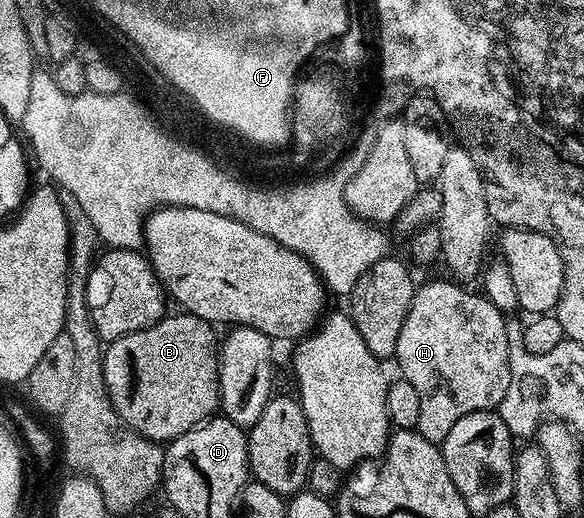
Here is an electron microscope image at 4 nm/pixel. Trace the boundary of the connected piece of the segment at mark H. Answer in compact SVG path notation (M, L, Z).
M455 280L448 281L428 281L425 285L421 284L416 290L414 299L410 303L410 311L406 315L406 323L402 323L402 331L398 334L398 347L396 348L395 364L400 364L399 376L405 381L414 383L415 389L418 391L418 399L422 399L422 411L420 412L416 429L426 439L442 443L446 439L446 435L450 435L450 427L454 427L454 423L458 423L458 419L462 419L471 413L477 413L483 409L492 411L497 408L498 402L506 399L506 387L510 387L510 363L508 362L508 340L506 339L506 317L501 313L494 303L488 301L488 298L479 292L471 293L470 288L463 284L457 283Z

